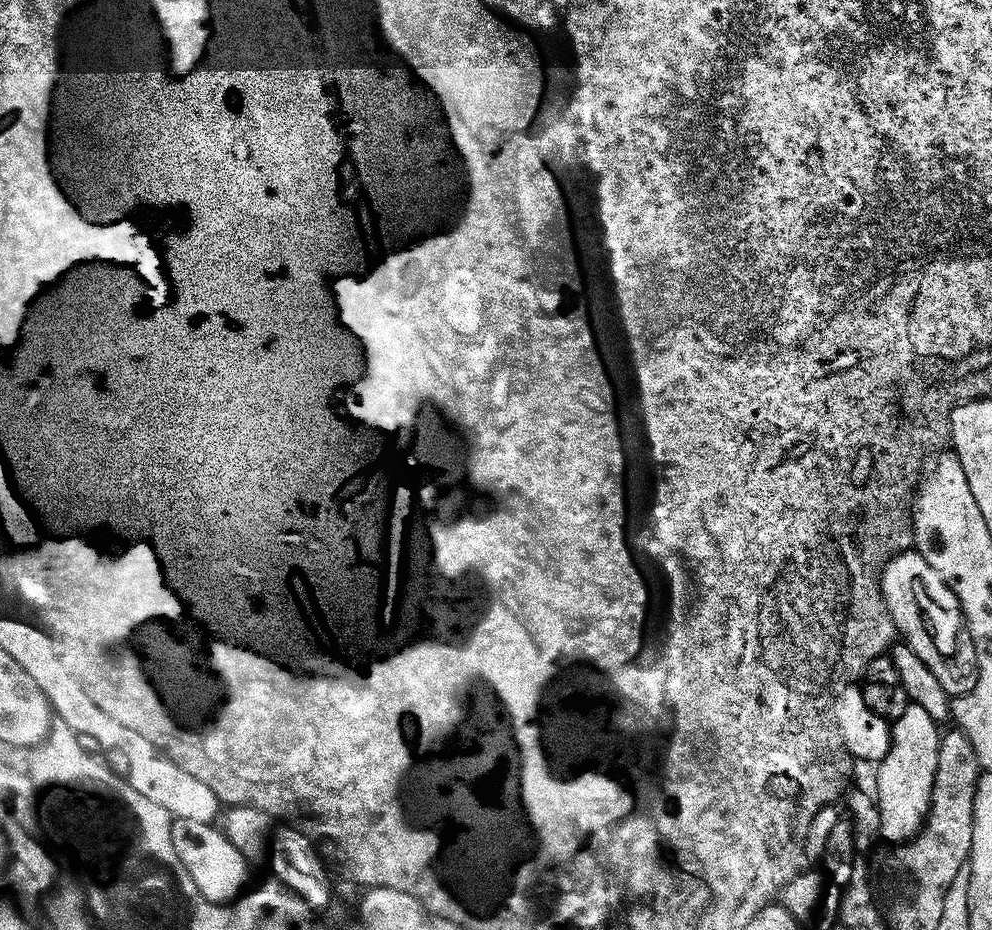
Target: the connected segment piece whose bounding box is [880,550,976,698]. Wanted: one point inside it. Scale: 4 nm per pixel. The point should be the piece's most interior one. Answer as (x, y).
(926, 613)

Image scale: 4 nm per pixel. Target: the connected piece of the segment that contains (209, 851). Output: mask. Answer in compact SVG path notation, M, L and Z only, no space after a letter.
M173 819L170 838L170 847L179 858L180 867L190 874L190 878L194 878L194 886L198 886L204 899L212 904L227 905L241 895L245 887L244 875L247 874L249 865L234 842L230 842L215 823Z

